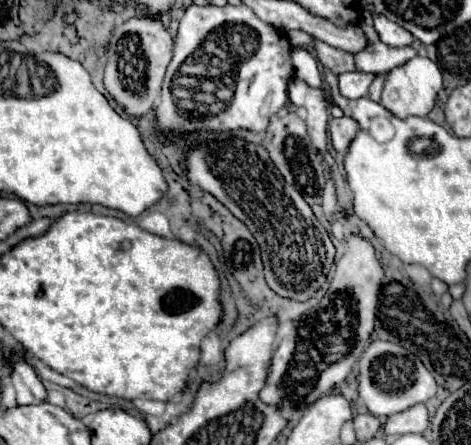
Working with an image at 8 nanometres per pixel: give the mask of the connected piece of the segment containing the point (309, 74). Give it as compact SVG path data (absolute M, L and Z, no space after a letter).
M293 48L291 50L293 54L293 68L295 68L295 76L305 80L309 86L323 86L323 78L319 74L319 68L317 68L317 58L305 50L305 48Z

